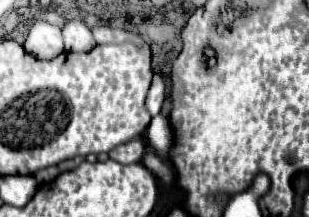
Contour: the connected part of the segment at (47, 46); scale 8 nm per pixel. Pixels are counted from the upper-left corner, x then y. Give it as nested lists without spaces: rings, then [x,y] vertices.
[[[34,22],[34,26],[28,32],[24,50],[36,58],[56,58],[64,52],[60,28],[48,22]]]

